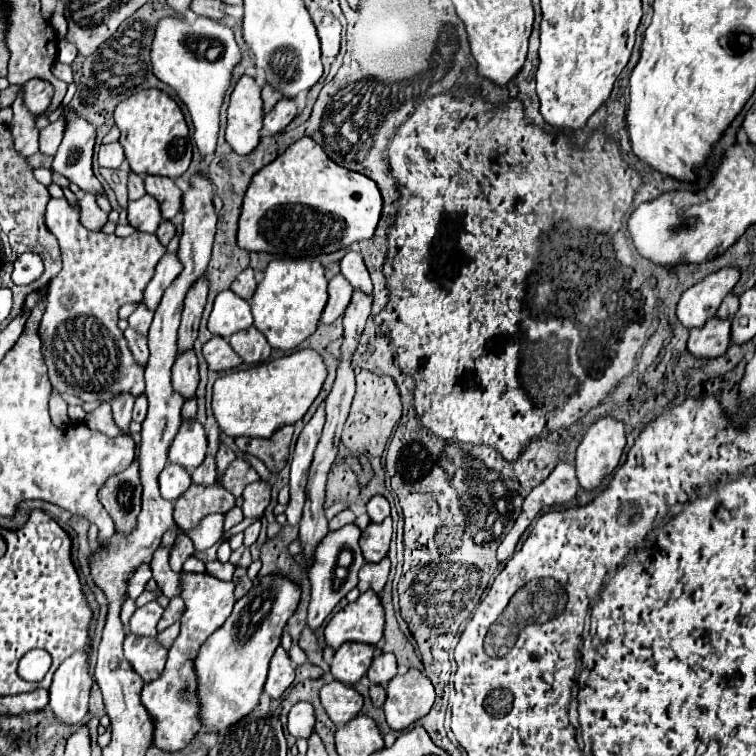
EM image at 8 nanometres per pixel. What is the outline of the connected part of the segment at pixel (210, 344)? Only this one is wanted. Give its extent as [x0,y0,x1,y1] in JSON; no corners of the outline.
[202,336,242,370]

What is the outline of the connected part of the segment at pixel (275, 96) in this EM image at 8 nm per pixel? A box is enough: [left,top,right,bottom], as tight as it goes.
[262,86,282,114]

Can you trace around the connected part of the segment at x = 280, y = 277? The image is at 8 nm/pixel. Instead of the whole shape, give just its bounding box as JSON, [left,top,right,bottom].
[250,258,328,350]

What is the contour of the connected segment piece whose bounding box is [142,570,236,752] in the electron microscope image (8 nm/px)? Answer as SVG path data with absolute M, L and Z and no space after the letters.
M180 572L180 584L182 584L182 600L186 604L184 614L180 618L180 634L174 640L172 648L168 650L168 662L162 672L162 676L142 690L142 704L146 710L150 710L150 716L154 718L154 746L176 752L182 750L192 736L198 732L198 702L194 702L194 658L198 648L204 644L204 640L226 622L226 618L232 612L232 606L236 602L234 598L234 584L218 580L216 576L208 572Z

